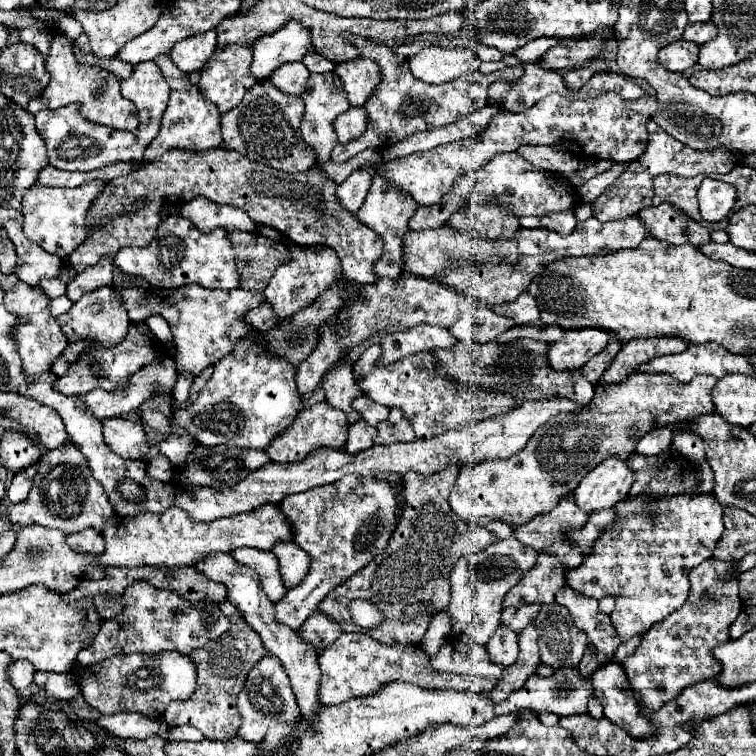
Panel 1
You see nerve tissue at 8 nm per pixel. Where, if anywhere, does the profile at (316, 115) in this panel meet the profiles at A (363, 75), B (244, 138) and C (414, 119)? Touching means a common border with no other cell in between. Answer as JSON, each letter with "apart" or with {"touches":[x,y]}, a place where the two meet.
{"A":{"touches":[343,87]},"B":{"touches":[301,130]},"C":{"touches":[332,149]}}

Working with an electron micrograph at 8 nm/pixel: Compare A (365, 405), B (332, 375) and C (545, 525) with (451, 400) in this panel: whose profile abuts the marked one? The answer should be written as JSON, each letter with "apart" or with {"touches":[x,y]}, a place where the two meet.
{"A":{"touches":[376,401]},"B":{"touches":[355,380]},"C":"apart"}

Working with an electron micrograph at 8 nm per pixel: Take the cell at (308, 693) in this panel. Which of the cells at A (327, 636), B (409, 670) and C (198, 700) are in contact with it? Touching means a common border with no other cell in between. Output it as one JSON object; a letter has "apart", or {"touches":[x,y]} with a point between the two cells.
{"A":{"touches":[308,642]},"B":{"touches":[318,680]},"C":{"touches":[248,623]}}

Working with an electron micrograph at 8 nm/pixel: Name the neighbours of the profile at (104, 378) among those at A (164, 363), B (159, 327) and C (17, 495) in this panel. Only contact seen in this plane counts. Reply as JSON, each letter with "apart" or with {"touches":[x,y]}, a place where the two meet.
{"A":{"touches":[124,385]},"B":{"touches":[153,334]},"C":"apart"}

